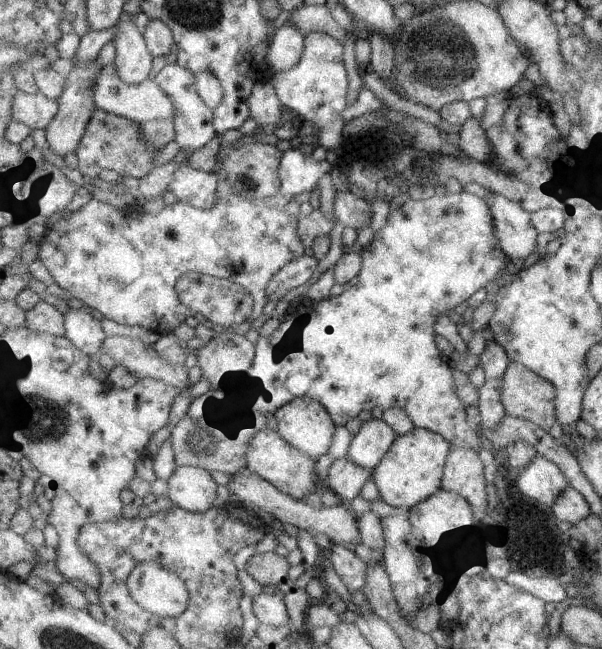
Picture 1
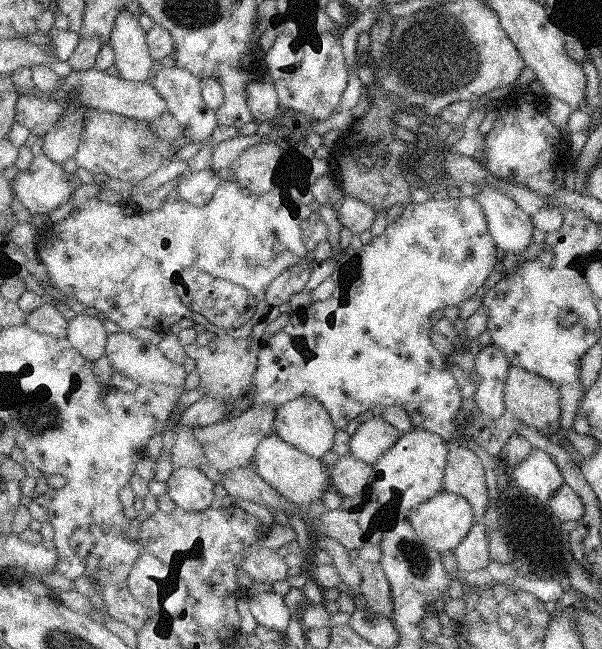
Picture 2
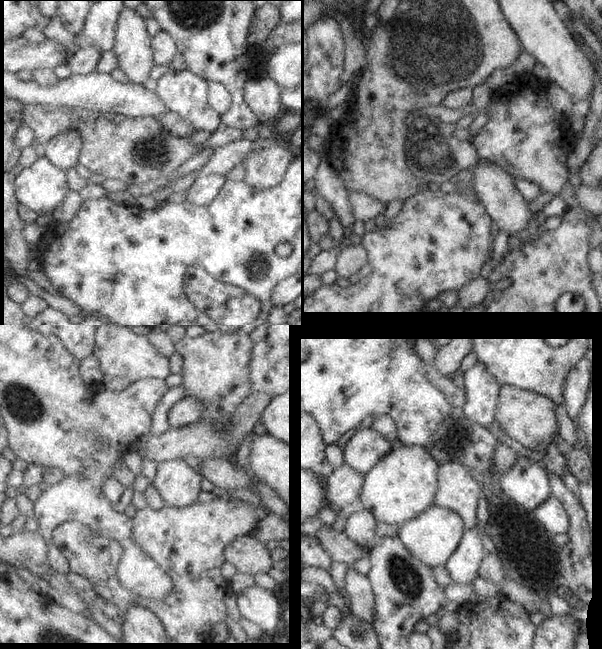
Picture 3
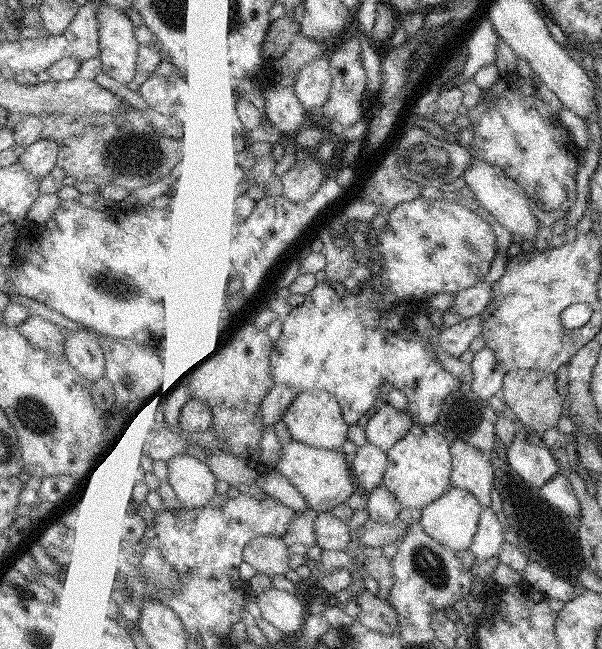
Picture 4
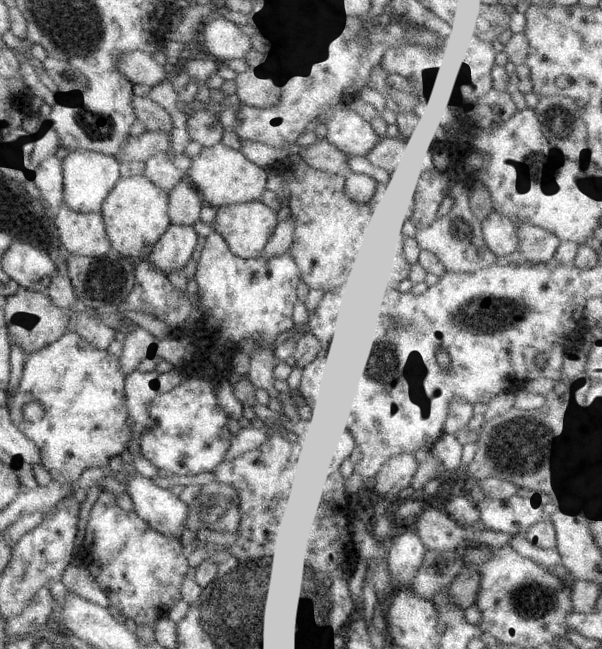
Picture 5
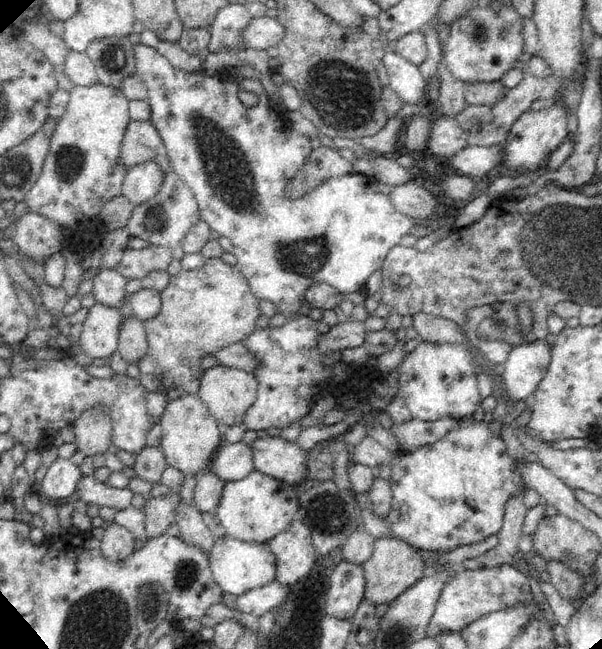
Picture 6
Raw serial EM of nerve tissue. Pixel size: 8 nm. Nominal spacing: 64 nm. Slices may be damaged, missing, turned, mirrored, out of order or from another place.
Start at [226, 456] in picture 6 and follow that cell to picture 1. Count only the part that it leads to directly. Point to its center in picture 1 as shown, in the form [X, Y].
[348, 479]

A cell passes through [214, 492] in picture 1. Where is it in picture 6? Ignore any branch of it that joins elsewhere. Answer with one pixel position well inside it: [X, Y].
[101, 339]

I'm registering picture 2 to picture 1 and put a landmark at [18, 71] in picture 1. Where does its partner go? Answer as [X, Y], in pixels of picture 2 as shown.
[18, 71]

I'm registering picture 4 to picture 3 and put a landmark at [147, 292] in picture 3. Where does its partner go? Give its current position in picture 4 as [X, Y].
[132, 299]

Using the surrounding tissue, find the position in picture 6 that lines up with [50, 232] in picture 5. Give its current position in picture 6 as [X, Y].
[304, 584]

